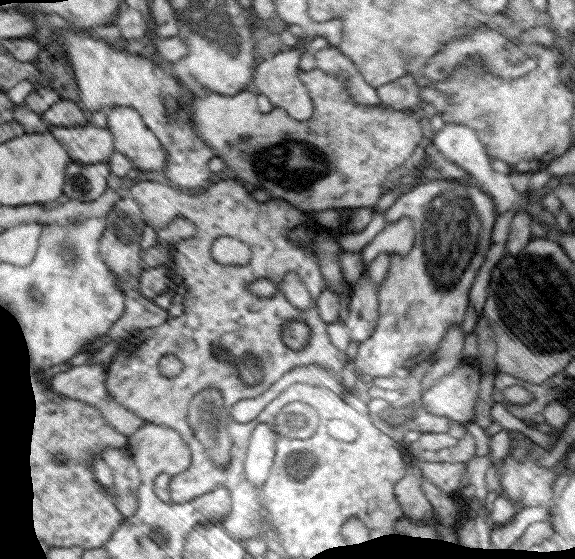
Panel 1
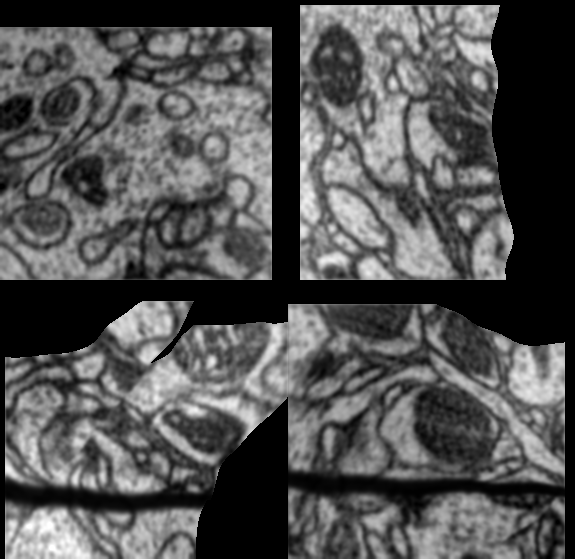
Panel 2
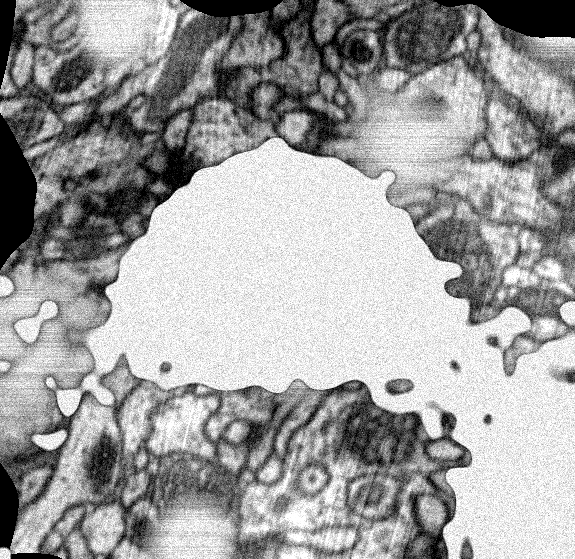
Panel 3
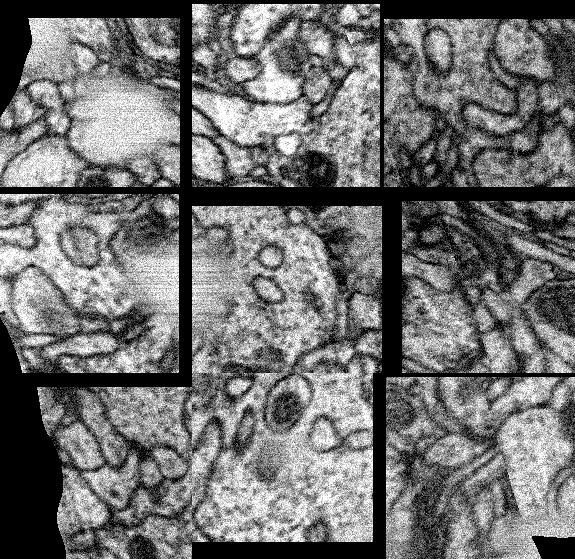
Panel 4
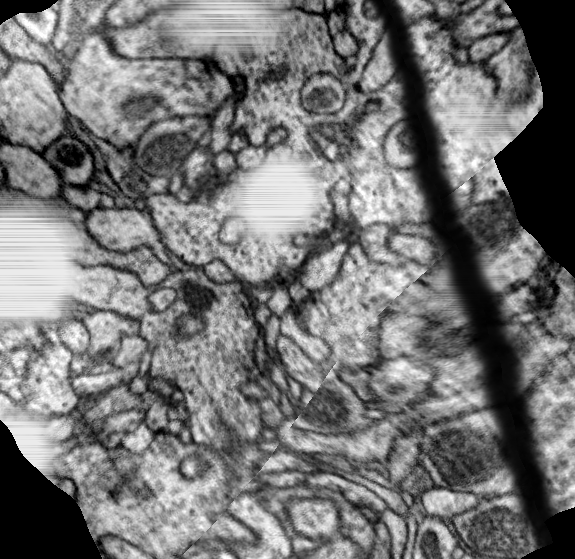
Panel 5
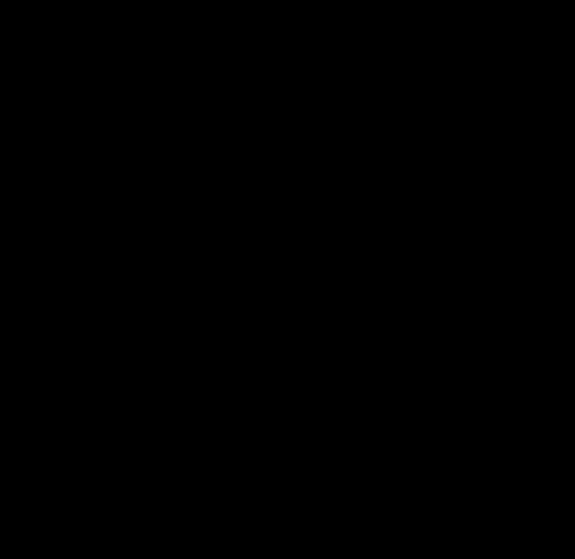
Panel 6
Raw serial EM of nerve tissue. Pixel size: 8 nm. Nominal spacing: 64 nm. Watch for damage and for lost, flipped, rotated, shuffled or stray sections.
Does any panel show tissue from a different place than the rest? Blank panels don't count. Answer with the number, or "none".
none

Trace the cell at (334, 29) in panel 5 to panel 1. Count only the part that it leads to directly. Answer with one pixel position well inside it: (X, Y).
(160, 488)

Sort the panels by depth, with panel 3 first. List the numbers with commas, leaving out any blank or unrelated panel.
3, 5, 4, 2, 1

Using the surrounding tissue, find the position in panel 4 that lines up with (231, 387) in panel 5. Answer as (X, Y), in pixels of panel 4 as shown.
(393, 120)

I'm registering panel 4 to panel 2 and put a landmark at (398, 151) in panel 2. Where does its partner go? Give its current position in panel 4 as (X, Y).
(256, 111)

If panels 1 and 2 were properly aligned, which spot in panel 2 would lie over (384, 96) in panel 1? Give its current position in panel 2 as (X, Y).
(86, 531)

